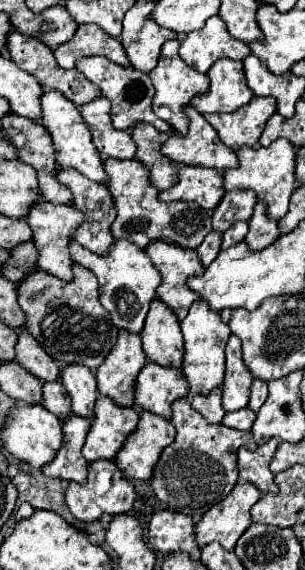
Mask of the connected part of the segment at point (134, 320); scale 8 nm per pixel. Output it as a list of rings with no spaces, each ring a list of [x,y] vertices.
[[[126,239],[114,241],[106,255],[96,255],[96,253],[84,249],[82,245],[78,245],[76,241],[72,241],[70,255],[72,255],[74,263],[90,269],[98,277],[100,303],[110,313],[112,323],[118,329],[140,333],[146,313],[148,313],[148,305],[156,297],[156,287],[160,285],[160,273],[150,263],[150,257],[142,249],[132,245],[132,241],[126,241]]]

